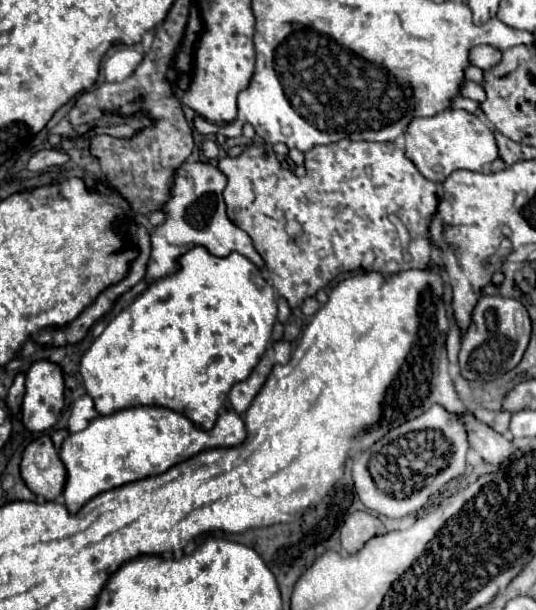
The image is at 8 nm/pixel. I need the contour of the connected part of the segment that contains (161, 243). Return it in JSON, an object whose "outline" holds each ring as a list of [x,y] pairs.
{"outline":[[[203,161],[195,163],[183,163],[173,173],[173,185],[169,189],[169,201],[163,205],[163,213],[167,215],[161,225],[157,225],[151,231],[151,257],[147,263],[145,281],[151,283],[155,279],[161,279],[165,275],[171,275],[177,269],[177,259],[181,255],[181,245],[203,245],[209,249],[209,253],[217,257],[227,257],[231,251],[237,251],[245,255],[249,261],[253,261],[261,273],[267,277],[265,261],[255,251],[251,237],[233,225],[225,213],[225,201],[221,197],[223,189],[227,185],[227,177],[219,171],[219,167]]]}

